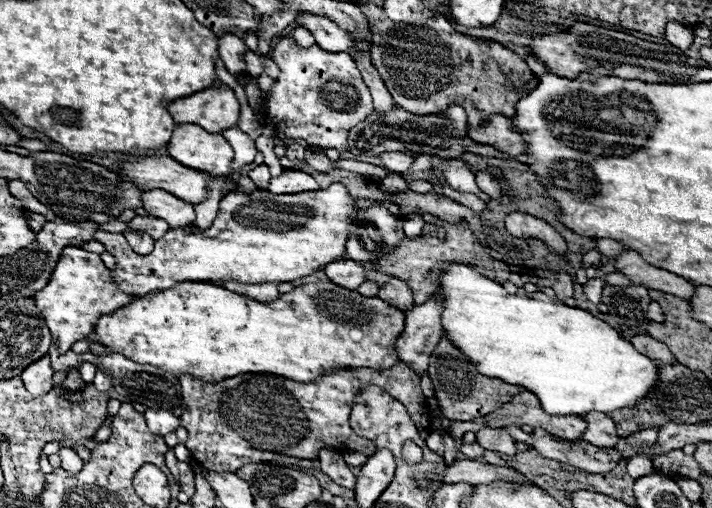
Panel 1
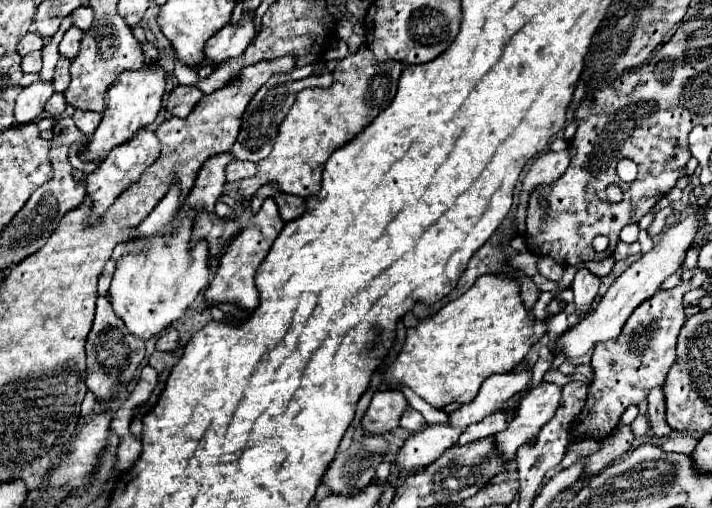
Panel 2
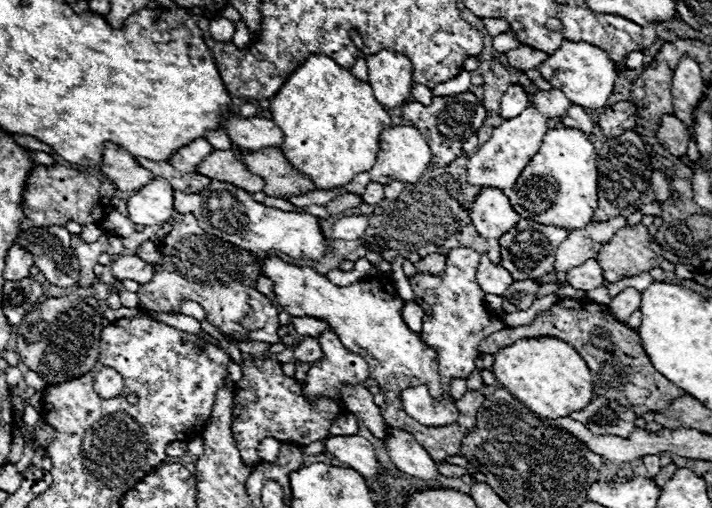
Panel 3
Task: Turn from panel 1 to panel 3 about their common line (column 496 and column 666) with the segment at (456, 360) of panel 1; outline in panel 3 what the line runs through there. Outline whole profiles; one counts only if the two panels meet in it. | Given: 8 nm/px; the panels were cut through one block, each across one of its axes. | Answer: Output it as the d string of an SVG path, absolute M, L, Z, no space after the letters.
M562 298L546 312L540 312L534 322L518 328L504 328L496 334L490 334L480 342L478 350L482 354L496 354L506 346L512 346L516 340L540 338L540 336L554 336L574 346L574 350L582 354L590 370L600 376L600 380L594 380L594 394L606 396L610 400L618 400L622 402L622 406L630 404L628 408L632 408L638 416L646 412L666 410L678 396L686 394L684 390L678 390L678 386L674 386L670 380L666 380L662 374L654 370L648 356L644 354L636 330L614 320L600 304L592 304L592 302Z

